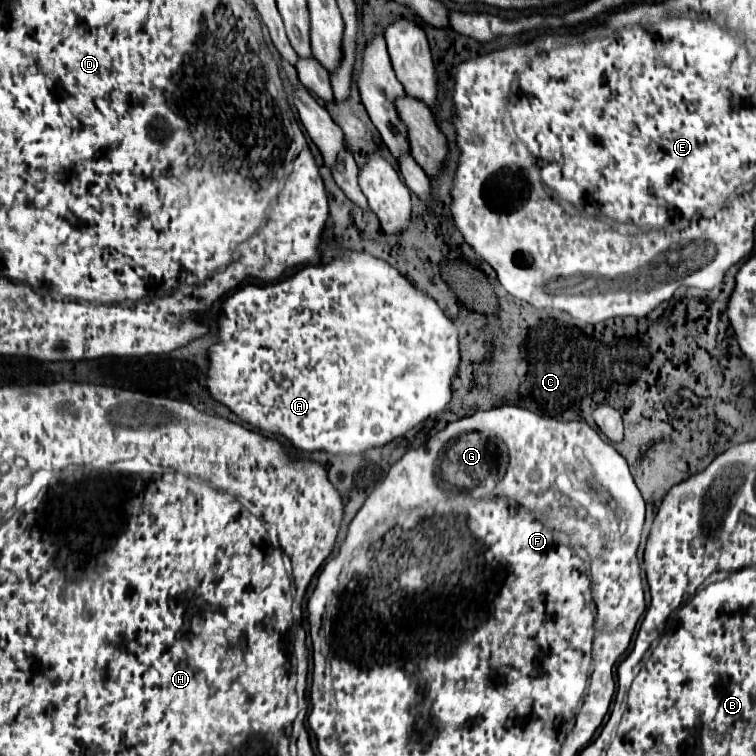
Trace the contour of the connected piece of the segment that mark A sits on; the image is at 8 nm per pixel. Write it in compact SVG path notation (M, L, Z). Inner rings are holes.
M348 250L342 256L332 258L330 262L318 262L314 266L304 266L296 274L288 276L286 280L278 280L276 284L266 284L266 286L244 284L242 288L234 290L234 294L230 294L220 306L218 342L208 348L206 358L208 358L206 390L210 398L224 404L244 424L250 424L252 428L266 432L266 434L280 432L280 436L284 436L288 444L292 442L290 446L300 452L324 450L330 456L358 456L372 448L382 448L402 438L408 430L412 430L414 426L418 426L432 414L442 412L448 406L448 402L452 400L452 384L460 370L458 368L460 366L460 342L458 342L456 324L444 314L444 310L438 306L438 302L430 294L426 294L424 290L418 290L408 278L404 278L388 262L374 258L368 252ZM426 380L428 382L438 380L440 390L424 390Z

